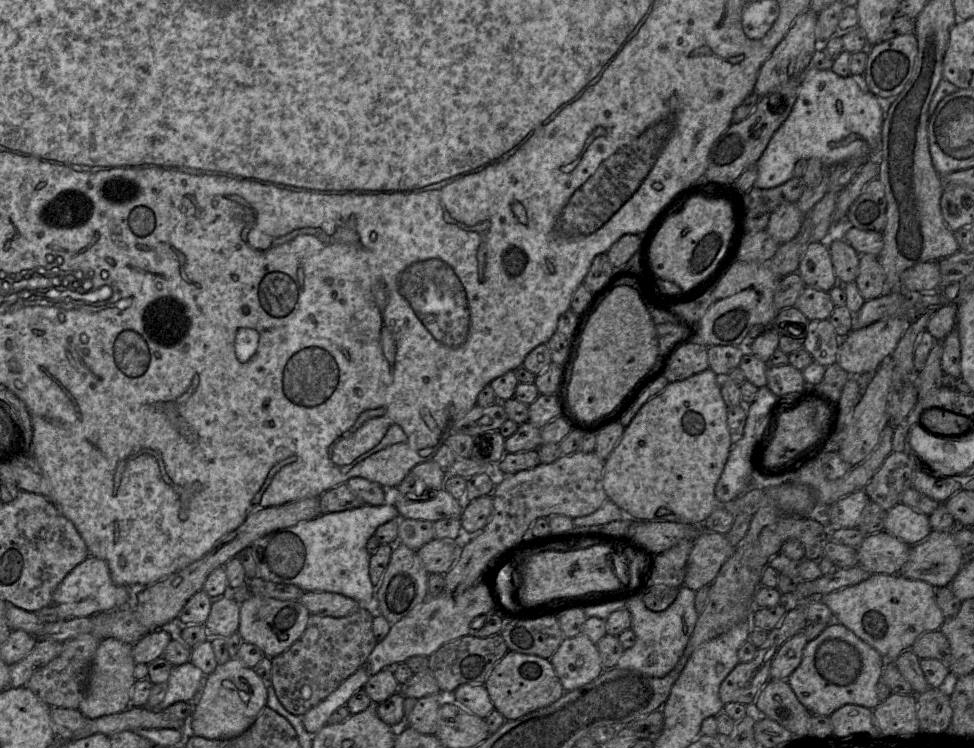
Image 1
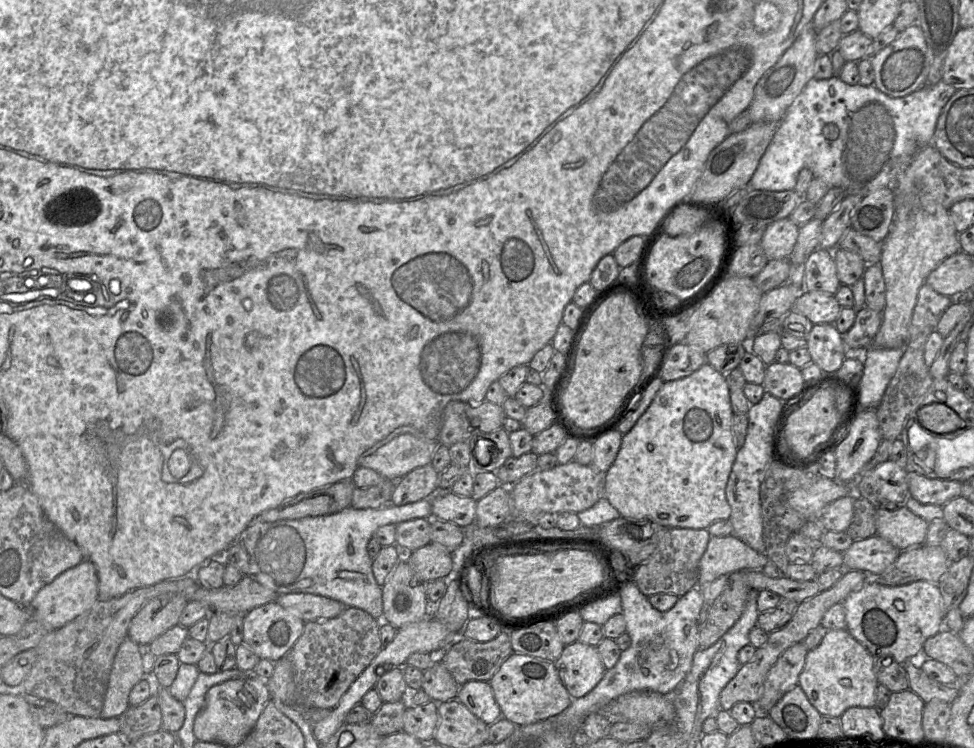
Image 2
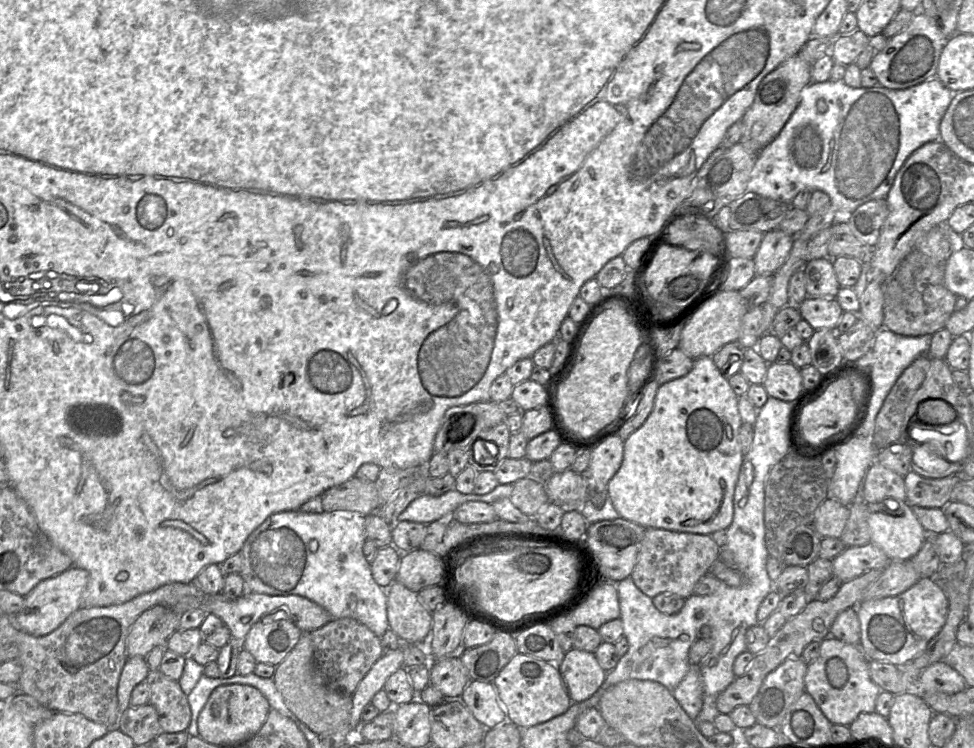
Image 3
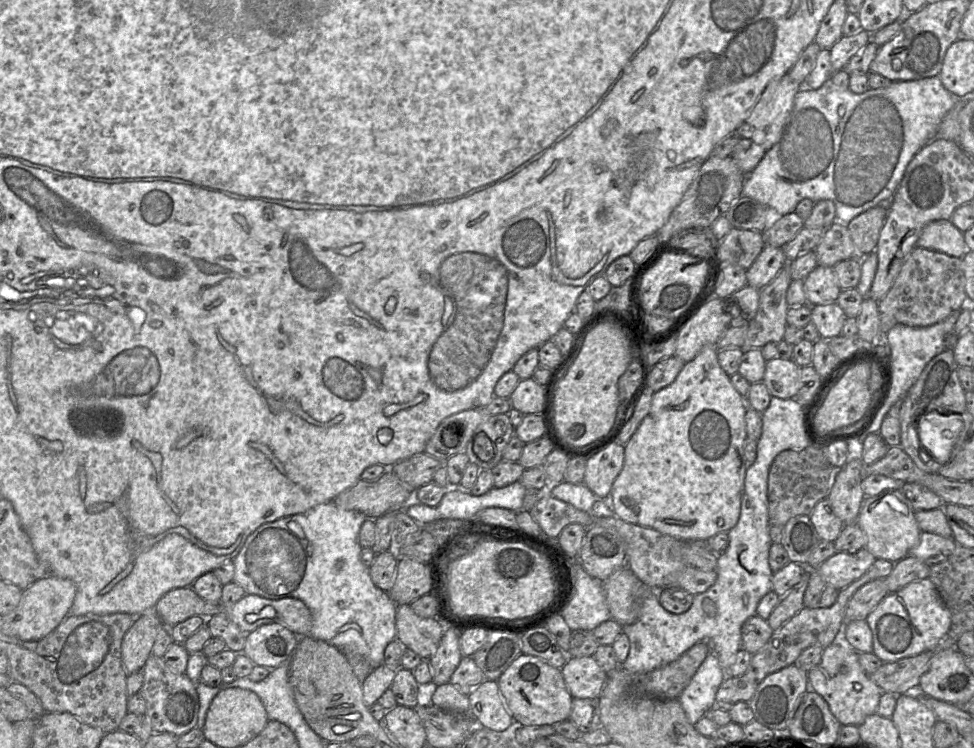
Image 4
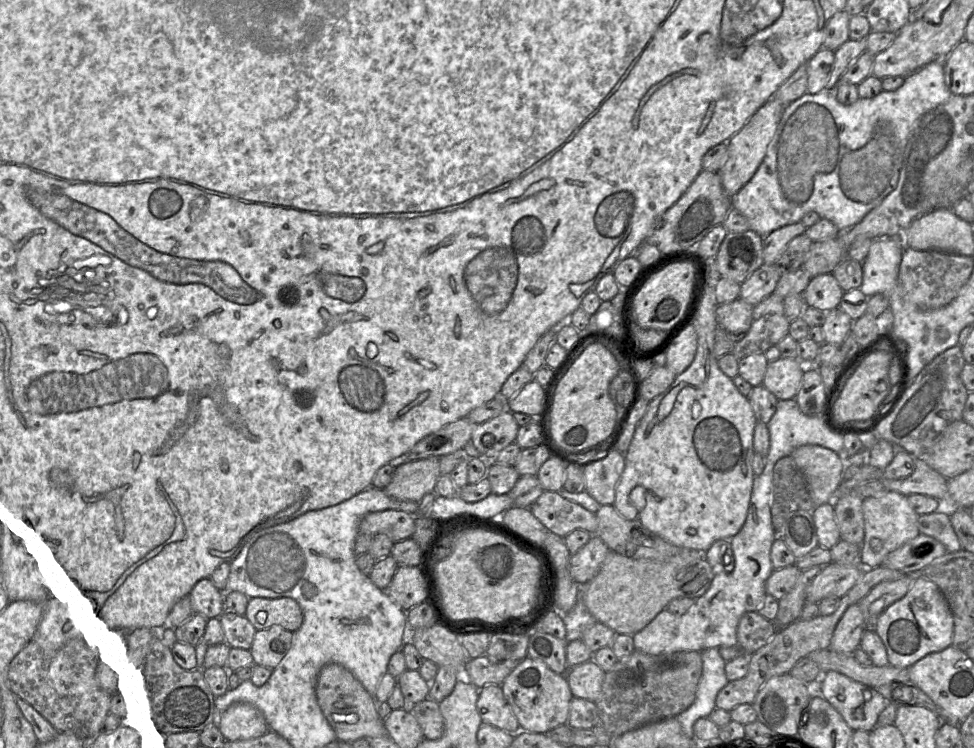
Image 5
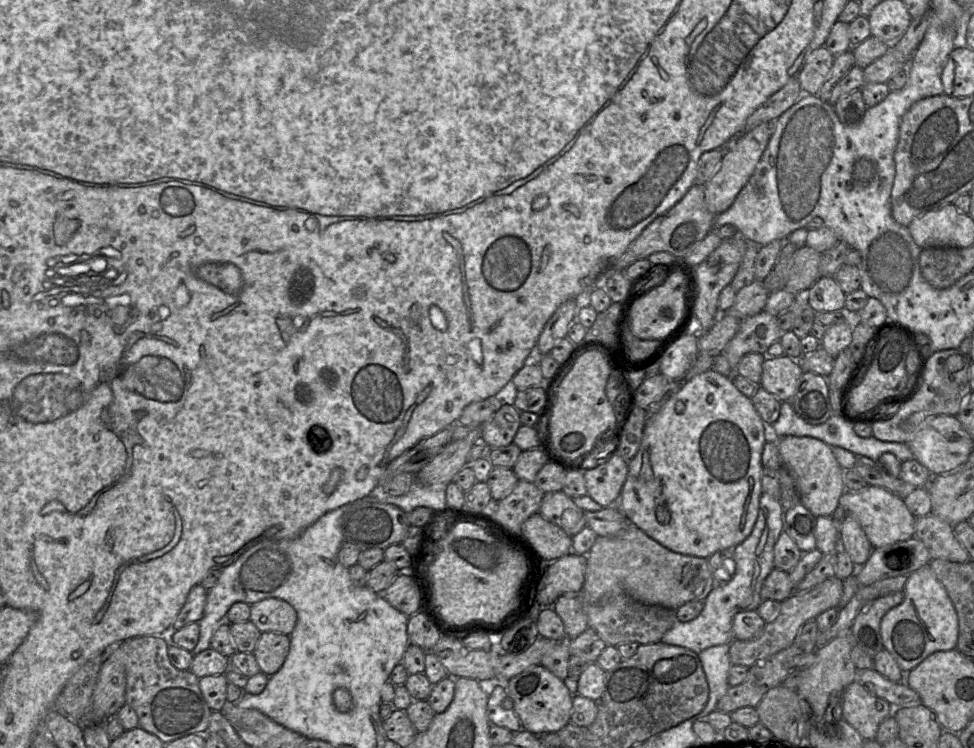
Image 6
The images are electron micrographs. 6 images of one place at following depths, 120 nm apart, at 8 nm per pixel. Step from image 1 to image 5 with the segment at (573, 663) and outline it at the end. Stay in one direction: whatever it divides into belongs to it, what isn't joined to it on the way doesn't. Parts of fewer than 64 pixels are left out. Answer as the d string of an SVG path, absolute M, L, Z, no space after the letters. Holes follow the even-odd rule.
M593 659L570 667L566 680L573 697L596 701L601 693L605 672Z

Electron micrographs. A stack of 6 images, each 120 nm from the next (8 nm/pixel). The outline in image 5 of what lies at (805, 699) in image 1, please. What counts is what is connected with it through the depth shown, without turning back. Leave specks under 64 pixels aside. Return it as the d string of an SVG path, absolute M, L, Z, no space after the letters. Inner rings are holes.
M835 671L822 673L819 682L821 696L836 709L853 731L870 732L877 726L878 717L887 706L888 701L874 688Z

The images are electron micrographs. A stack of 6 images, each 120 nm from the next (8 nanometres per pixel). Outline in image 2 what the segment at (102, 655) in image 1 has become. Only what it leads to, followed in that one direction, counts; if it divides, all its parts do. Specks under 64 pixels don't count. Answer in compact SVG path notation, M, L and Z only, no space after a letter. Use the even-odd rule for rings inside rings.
M127 637L119 646L111 669L107 692L100 717L119 718L130 706L133 687L144 677L144 648Z

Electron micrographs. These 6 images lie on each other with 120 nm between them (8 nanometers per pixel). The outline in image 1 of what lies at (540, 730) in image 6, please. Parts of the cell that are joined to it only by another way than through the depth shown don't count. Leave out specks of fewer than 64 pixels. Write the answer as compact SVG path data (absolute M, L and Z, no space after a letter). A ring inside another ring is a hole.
M510 650L494 666L484 685L494 708L505 717L506 721L516 720L547 707L566 693L550 659Z

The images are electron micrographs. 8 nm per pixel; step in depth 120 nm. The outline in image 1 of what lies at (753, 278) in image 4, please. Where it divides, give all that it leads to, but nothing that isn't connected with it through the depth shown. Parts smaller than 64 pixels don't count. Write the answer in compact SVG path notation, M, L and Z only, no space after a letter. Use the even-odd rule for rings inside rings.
M782 203L770 214L766 231L781 245L798 235L803 219L797 203Z

